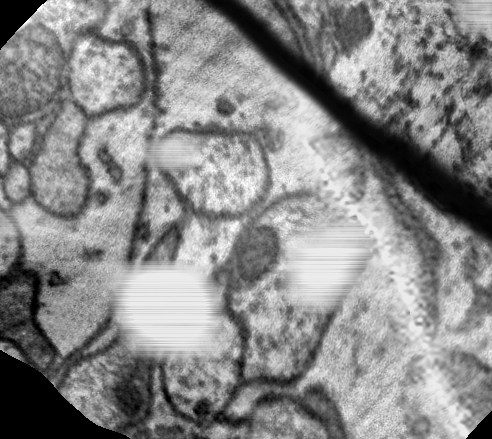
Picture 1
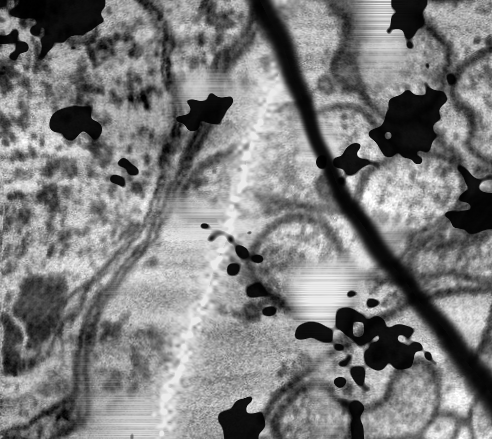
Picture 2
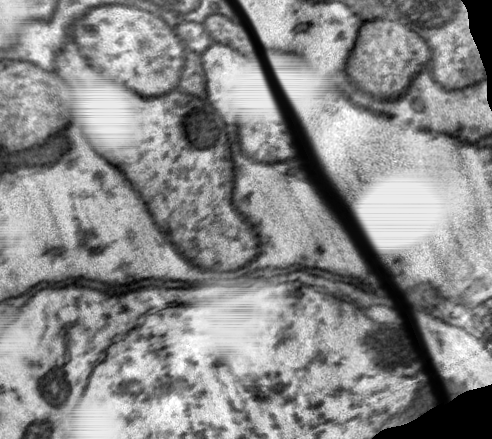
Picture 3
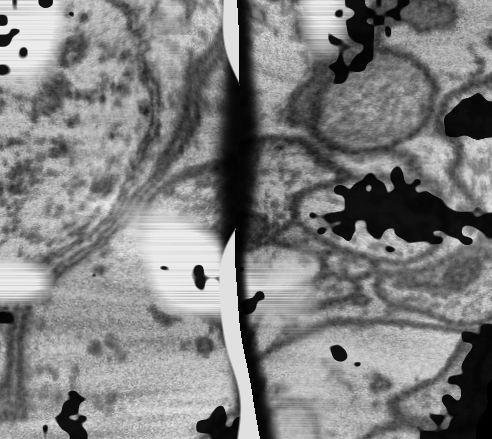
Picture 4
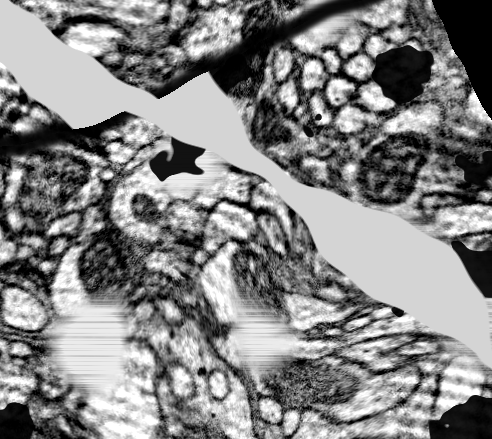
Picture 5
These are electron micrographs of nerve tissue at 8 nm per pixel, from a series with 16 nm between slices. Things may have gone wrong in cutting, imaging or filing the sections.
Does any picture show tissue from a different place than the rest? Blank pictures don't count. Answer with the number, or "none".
5

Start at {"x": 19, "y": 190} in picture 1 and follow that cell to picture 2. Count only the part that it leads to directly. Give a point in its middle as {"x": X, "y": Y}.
{"x": 438, "y": 435}

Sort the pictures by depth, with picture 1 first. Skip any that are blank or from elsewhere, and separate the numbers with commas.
1, 4, 3, 2

